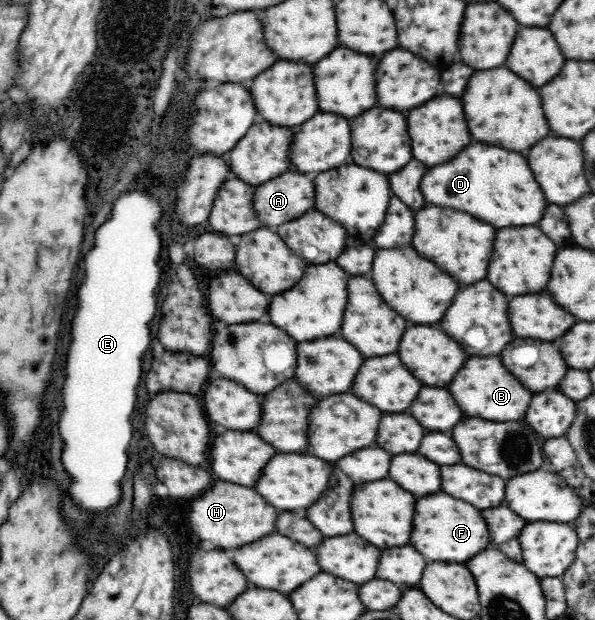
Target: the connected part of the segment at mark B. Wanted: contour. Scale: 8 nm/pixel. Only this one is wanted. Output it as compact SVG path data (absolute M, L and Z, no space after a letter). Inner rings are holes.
M486 356L486 358L470 358L460 370L458 376L448 384L448 390L452 392L454 400L462 408L466 416L476 416L476 418L486 418L486 420L496 420L496 422L510 422L518 420L526 414L530 406L532 392L526 390L500 362L496 356Z

